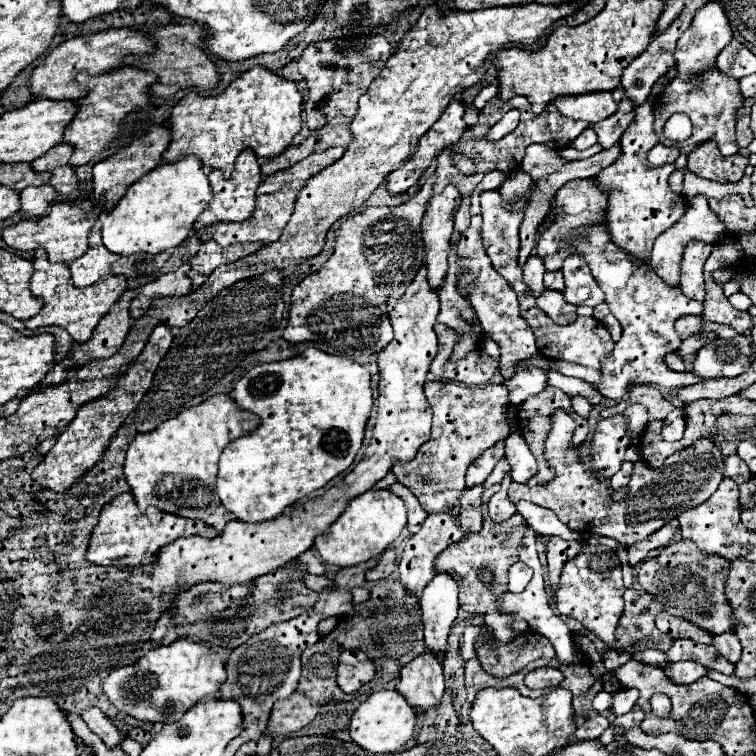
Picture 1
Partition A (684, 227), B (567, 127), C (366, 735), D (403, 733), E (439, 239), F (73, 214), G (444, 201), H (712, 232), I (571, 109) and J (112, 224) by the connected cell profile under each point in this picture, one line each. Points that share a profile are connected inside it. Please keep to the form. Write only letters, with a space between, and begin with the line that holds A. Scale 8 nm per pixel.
A H
B
C D
E G
F
I
J

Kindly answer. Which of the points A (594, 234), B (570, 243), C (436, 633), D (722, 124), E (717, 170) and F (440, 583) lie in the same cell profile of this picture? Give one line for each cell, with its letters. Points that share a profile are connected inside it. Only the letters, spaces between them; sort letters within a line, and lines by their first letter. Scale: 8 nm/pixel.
A B
C F
D
E

